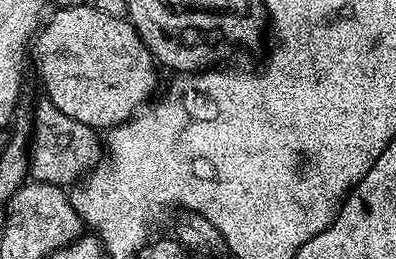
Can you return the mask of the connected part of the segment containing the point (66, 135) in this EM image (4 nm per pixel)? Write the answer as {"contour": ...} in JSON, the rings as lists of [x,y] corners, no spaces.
{"contour":[[[41,100],[36,106],[36,114],[31,115],[30,174],[37,182],[49,182],[61,188],[68,188],[71,182],[79,183],[93,170],[102,157],[102,138],[92,127],[66,116],[54,108],[54,104]]]}

